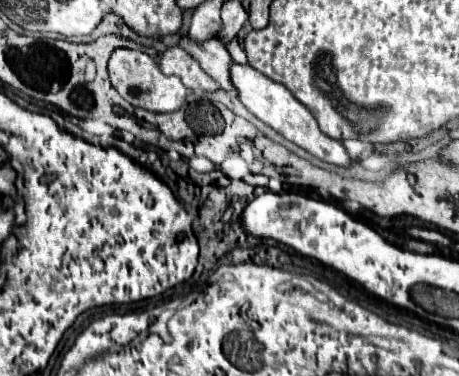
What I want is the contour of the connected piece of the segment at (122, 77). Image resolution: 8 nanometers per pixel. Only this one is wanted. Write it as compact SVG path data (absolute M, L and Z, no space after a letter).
M116 50L110 58L108 72L110 72L110 82L118 90L118 94L122 94L124 100L128 100L134 106L140 106L140 108L146 108L152 112L174 112L184 104L186 88L178 80L178 76L162 74L158 62L152 60L144 52Z

